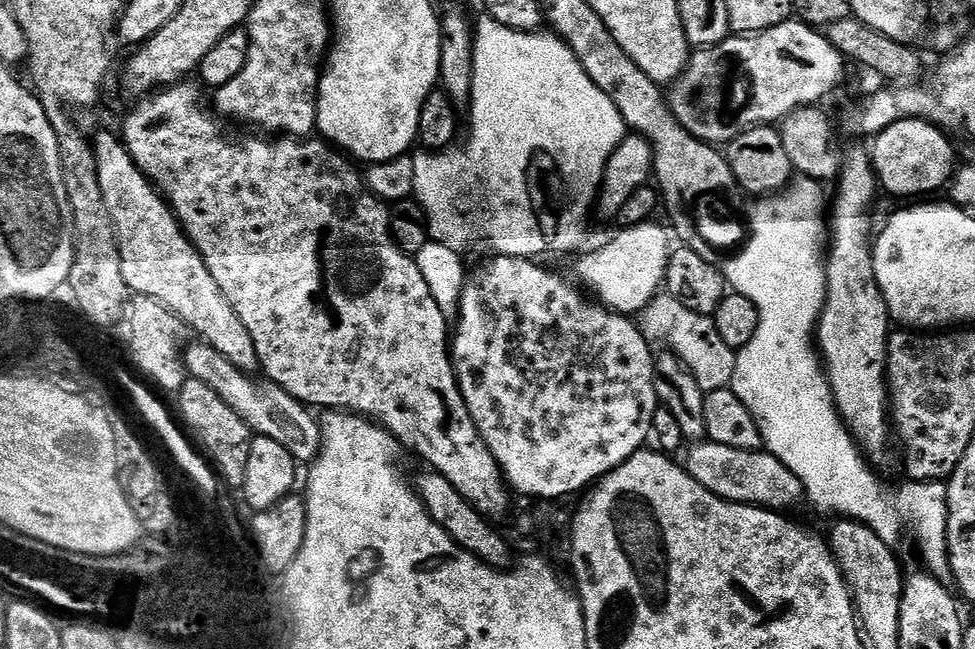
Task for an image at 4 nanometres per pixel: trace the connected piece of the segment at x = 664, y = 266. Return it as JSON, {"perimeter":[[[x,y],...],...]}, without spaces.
{"perimeter":[[[656,223],[620,228],[617,236],[609,244],[586,253],[576,264],[575,279],[589,293],[596,292],[592,293],[595,299],[604,307],[611,308],[613,312],[638,314],[661,291],[664,275],[668,269],[670,232],[665,225],[664,229],[662,225]]]}

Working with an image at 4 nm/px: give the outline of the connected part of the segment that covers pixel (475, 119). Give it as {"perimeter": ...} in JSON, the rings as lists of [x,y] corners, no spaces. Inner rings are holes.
{"perimeter":[[[487,18],[475,21],[472,42],[474,74],[472,75],[472,99],[470,101],[472,113],[468,116],[468,137],[465,138],[461,148],[449,146],[443,150],[420,150],[420,153],[412,156],[414,199],[424,211],[428,235],[435,243],[450,246],[450,250],[464,254],[467,253],[466,250],[471,244],[485,240],[493,248],[491,251],[501,256],[540,258],[543,252],[548,252],[555,246],[559,236],[564,236],[567,232],[582,227],[588,212],[590,216],[593,211],[598,189],[604,180],[608,159],[612,157],[618,145],[624,141],[626,125],[622,114],[618,114],[618,106],[614,106],[614,102],[610,102],[610,98],[606,98],[606,94],[602,94],[602,90],[598,90],[598,86],[594,86],[590,74],[586,74],[586,70],[582,70],[582,62],[578,62],[574,50],[570,50],[570,46],[564,43],[559,36],[545,32],[544,30],[535,32],[510,30]]]}

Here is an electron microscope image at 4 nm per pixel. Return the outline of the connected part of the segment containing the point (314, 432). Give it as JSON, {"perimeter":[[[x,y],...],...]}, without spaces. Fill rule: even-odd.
{"perimeter":[[[203,342],[195,343],[188,349],[185,347],[182,352],[182,361],[187,375],[198,382],[206,382],[206,386],[210,386],[210,390],[214,390],[218,394],[218,398],[222,398],[222,402],[226,402],[226,406],[230,406],[230,410],[234,410],[234,414],[238,414],[238,418],[247,422],[255,435],[274,438],[274,442],[278,442],[278,446],[286,446],[288,453],[296,459],[297,465],[311,465],[320,454],[320,420],[311,416],[313,413],[310,411],[309,405],[294,399],[289,392],[282,390],[282,386],[273,384],[267,378],[257,378],[255,375],[238,370],[238,366],[234,366],[226,358],[222,358],[222,354],[218,354],[218,350],[214,350],[210,345]]]}

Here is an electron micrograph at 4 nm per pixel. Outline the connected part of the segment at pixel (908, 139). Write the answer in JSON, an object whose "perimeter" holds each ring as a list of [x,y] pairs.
{"perimeter":[[[899,120],[882,130],[870,147],[879,187],[892,196],[916,196],[912,198],[923,197],[920,196],[923,192],[936,192],[943,184],[945,187],[958,164],[956,152],[947,138],[945,129],[936,127],[929,120]]]}

